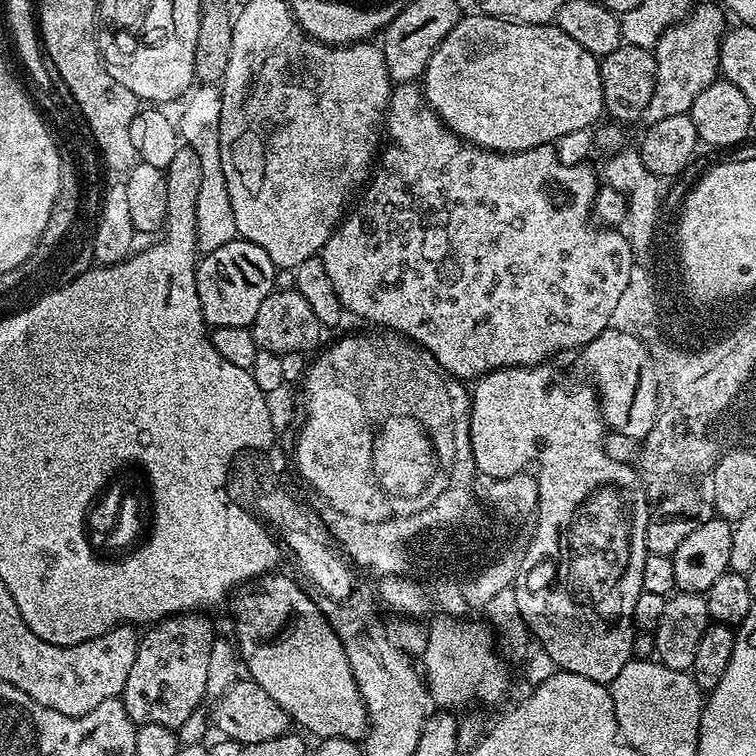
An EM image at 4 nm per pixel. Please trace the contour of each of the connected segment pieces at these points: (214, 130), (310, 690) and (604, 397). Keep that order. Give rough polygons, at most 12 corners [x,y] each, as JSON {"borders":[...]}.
{"borders":[[[193,87],[178,115],[180,139],[202,166],[196,246],[238,236],[220,157],[222,98]],[[288,576],[230,600],[243,667],[293,725],[363,741],[321,605]],[[607,328],[582,349],[609,429],[654,426],[649,345]]]}

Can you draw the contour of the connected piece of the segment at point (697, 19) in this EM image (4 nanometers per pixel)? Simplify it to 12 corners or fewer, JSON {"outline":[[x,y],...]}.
{"outline":[[697,3],[654,49],[645,125],[718,79],[726,12]]}

